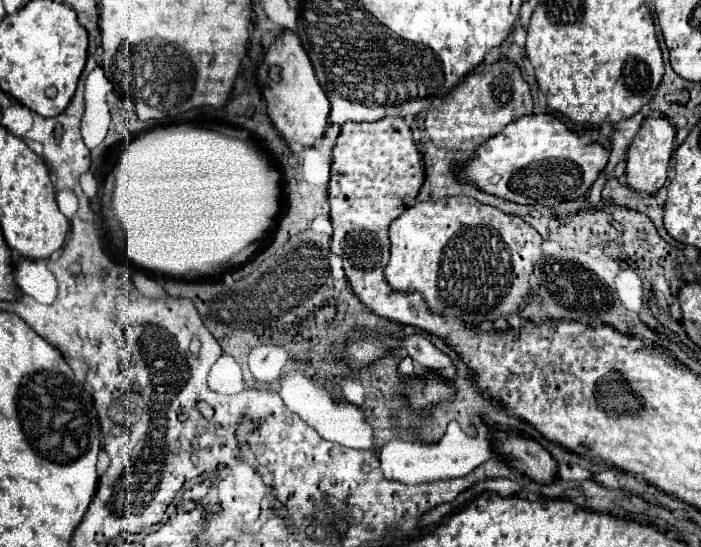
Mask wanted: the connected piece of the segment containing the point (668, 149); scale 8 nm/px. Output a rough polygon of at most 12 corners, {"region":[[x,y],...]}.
{"region":[[664,116],[642,122],[626,154],[632,190],[666,184],[676,130]]}

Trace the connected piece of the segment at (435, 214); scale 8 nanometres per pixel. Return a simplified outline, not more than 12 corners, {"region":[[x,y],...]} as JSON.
{"region":[[468,196],[388,228],[384,276],[492,326],[532,296],[542,236]]}

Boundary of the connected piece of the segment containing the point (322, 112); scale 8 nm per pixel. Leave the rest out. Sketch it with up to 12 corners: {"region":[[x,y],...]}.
{"region":[[294,32],[264,58],[268,116],[292,146],[316,146],[330,102]]}

